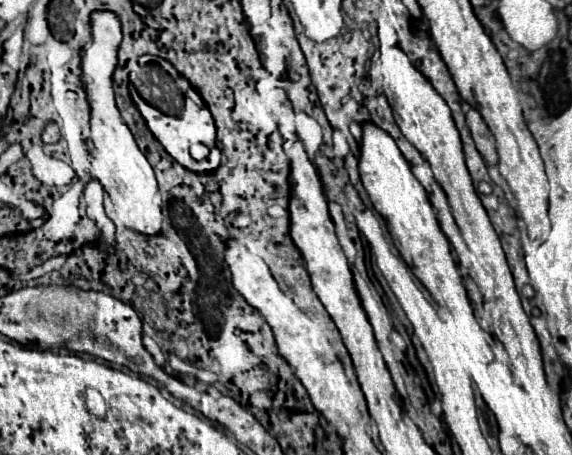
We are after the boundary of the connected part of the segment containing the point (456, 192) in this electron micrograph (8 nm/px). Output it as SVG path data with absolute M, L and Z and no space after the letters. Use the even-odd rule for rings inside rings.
M378 26L378 36L380 36L380 60L382 60L382 72L384 72L384 94L388 98L388 104L392 106L392 112L396 116L396 124L400 126L404 138L408 142L412 142L420 152L422 156L430 162L432 166L432 172L434 172L434 178L436 182L444 188L446 196L448 196L448 202L450 202L450 208L452 208L452 214L454 214L454 220L462 232L462 238L468 246L468 250L474 254L474 280L476 284L480 286L480 292L484 296L484 302L488 304L490 308L490 316L492 316L492 330L494 330L494 336L496 340L500 340L510 356L510 364L512 364L512 370L520 370L518 374L522 374L522 370L542 370L542 354L540 354L540 344L538 344L538 338L530 326L530 317L526 316L526 312L522 310L522 304L520 304L520 296L516 292L516 286L514 286L514 280L512 280L512 272L508 268L508 262L506 262L506 256L504 256L504 250L500 246L500 238L498 234L494 232L492 224L490 224L490 218L476 194L476 188L472 184L472 178L468 174L468 168L464 164L464 152L462 152L462 142L460 142L460 134L454 126L454 120L452 120L452 114L450 114L450 108L448 104L444 102L444 98L432 88L432 84L410 64L408 56L398 48L398 46L388 46L388 40L396 40L394 38L394 28L392 26Z

